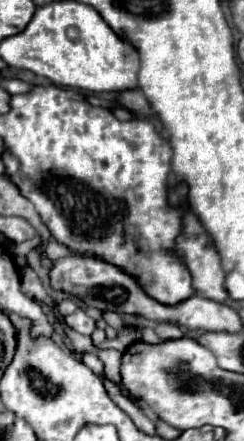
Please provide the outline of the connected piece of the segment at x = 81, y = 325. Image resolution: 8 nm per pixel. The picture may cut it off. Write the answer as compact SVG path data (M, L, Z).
M78 309L78 311L72 313L72 315L66 315L66 317L64 317L64 323L66 323L70 329L74 329L74 331L78 331L78 333L82 333L82 335L90 335L90 333L96 329L94 319L88 317L82 309Z

